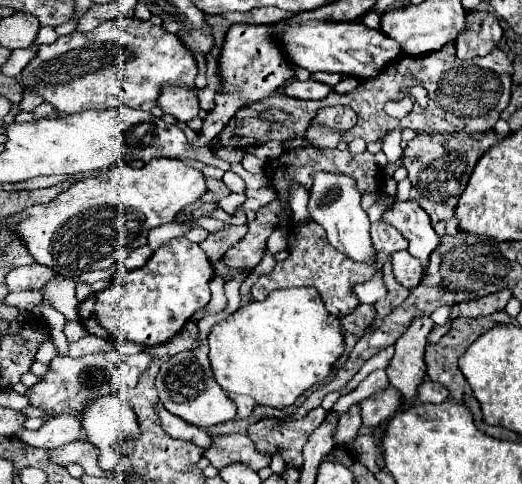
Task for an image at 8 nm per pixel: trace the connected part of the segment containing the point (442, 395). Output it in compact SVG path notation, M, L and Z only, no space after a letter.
M425 380L421 386L419 386L419 402L431 402L431 404L439 404L439 402L445 402L449 398L449 392L447 388L443 388L441 384L435 384L433 380Z

